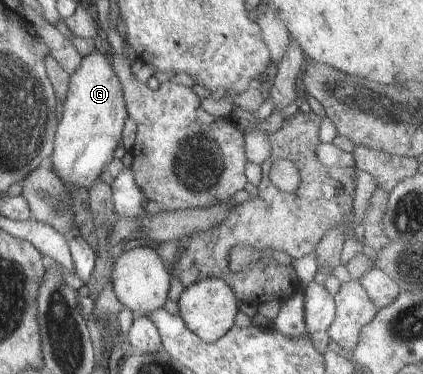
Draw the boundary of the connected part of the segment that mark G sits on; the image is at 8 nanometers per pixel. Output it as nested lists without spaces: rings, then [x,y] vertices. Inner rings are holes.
[[[93,49],[90,54],[81,57],[81,63],[70,76],[69,89],[62,105],[64,111],[56,128],[54,151],[47,166],[55,171],[65,191],[71,194],[71,189],[77,187],[91,189],[107,163],[114,159],[117,147],[122,145],[122,132],[128,119],[127,103],[123,85],[107,55]]]

